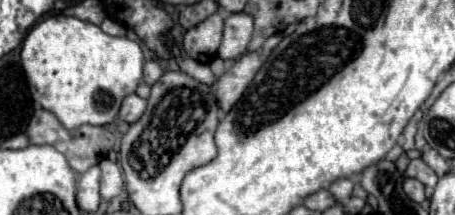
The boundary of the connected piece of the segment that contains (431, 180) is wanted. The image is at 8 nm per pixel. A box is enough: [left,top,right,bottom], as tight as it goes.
[405,160,437,188]

